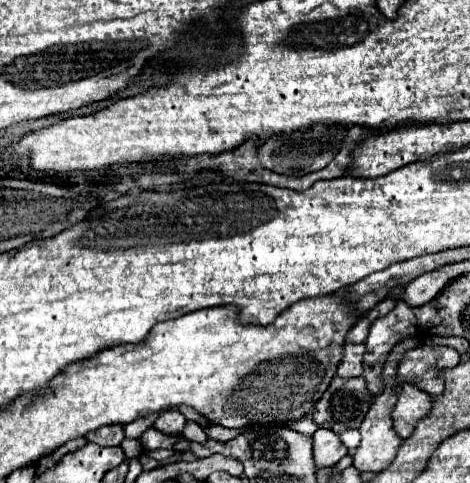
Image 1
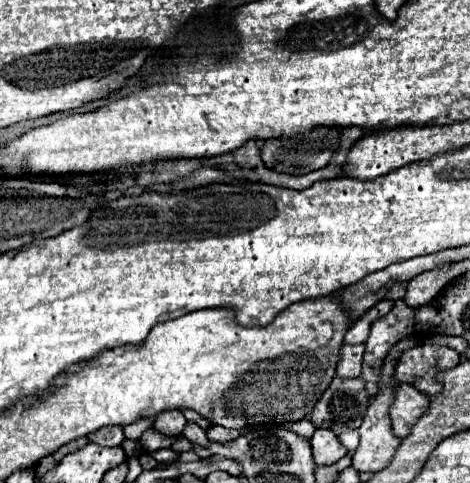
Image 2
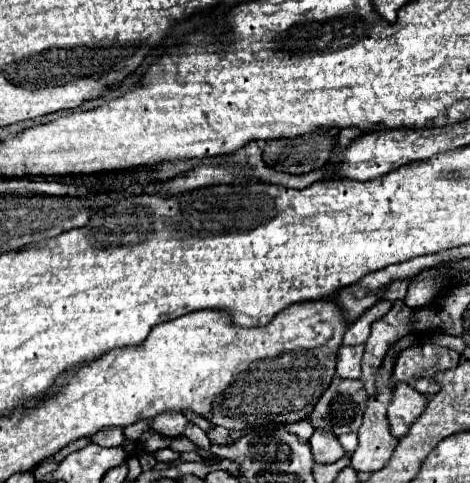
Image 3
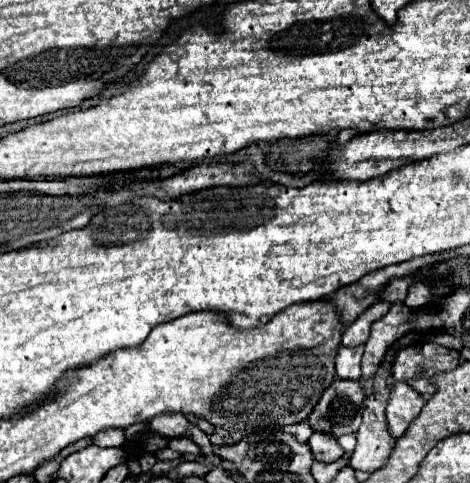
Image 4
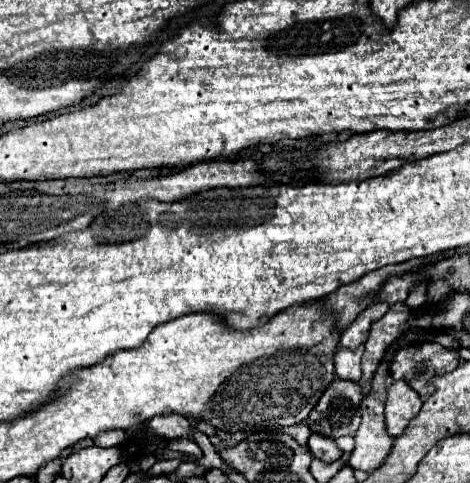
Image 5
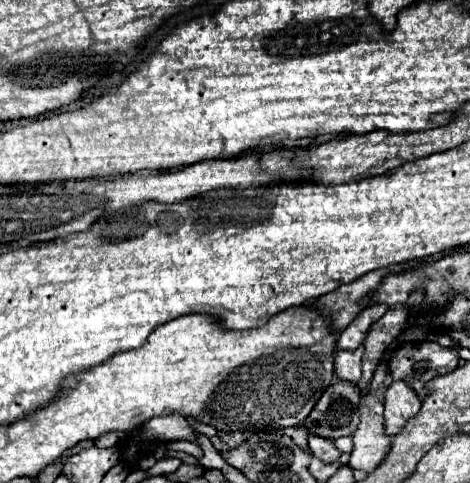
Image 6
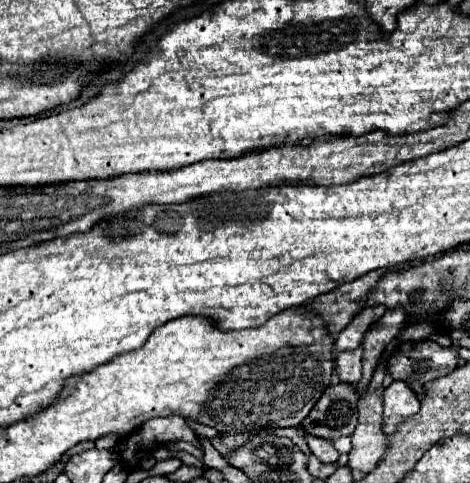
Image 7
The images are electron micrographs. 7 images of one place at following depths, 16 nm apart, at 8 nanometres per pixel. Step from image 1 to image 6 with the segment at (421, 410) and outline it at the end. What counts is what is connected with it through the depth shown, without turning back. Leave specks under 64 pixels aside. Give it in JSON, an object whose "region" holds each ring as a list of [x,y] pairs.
{"region":[[[392,382],[392,386],[386,390],[386,404],[384,404],[384,420],[386,420],[386,432],[390,436],[396,436],[404,424],[420,412],[422,400],[418,394],[404,382]]]}

